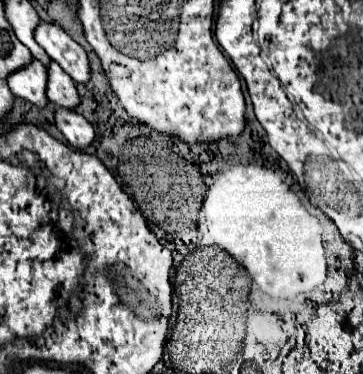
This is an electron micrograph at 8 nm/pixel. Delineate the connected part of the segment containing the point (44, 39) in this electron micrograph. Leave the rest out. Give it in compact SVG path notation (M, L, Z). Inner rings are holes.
M40 22L34 30L34 36L46 54L56 60L72 76L74 82L88 82L90 68L84 48L76 44L58 24Z

